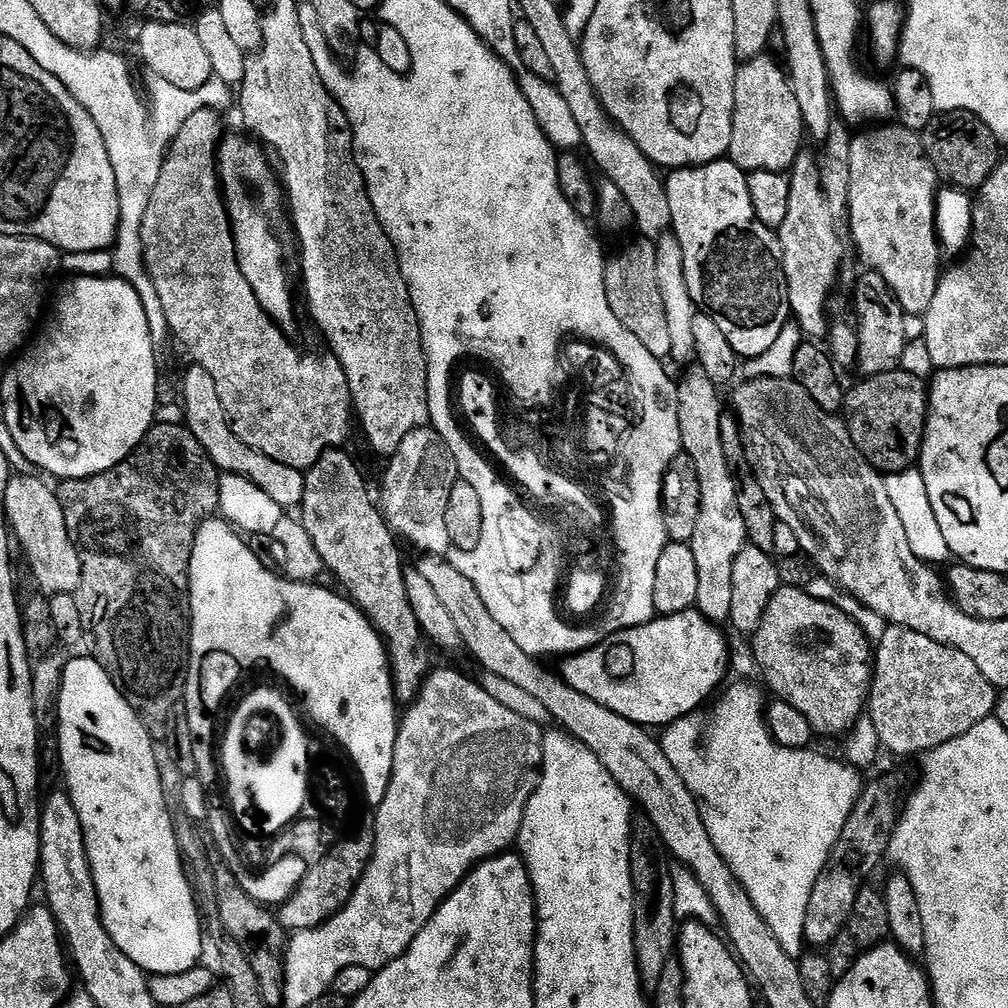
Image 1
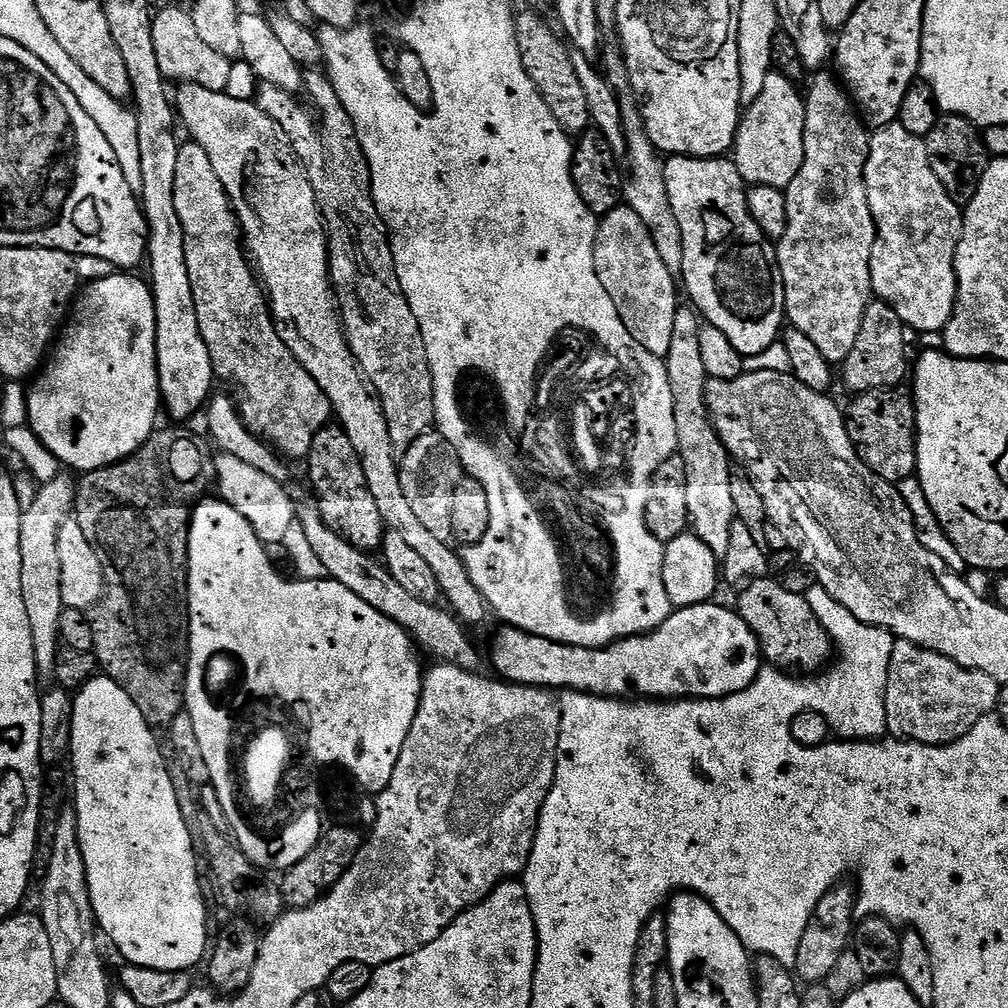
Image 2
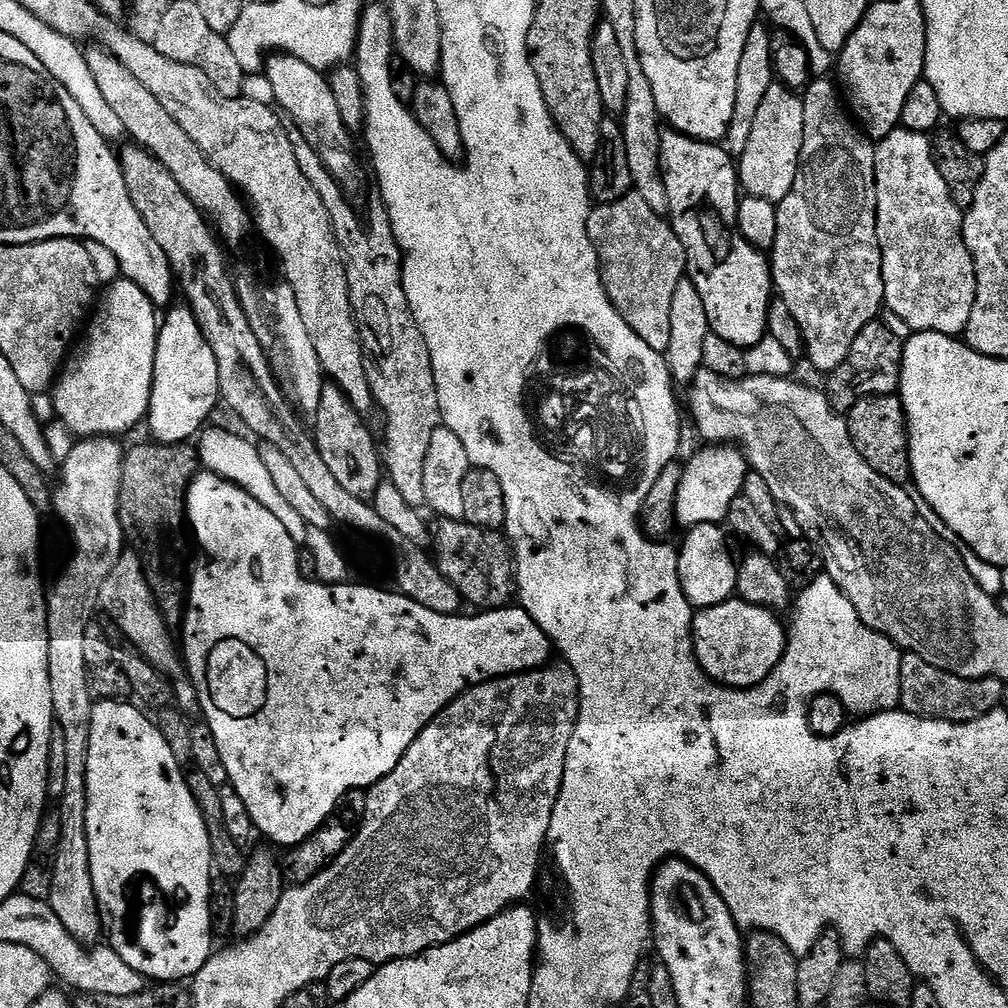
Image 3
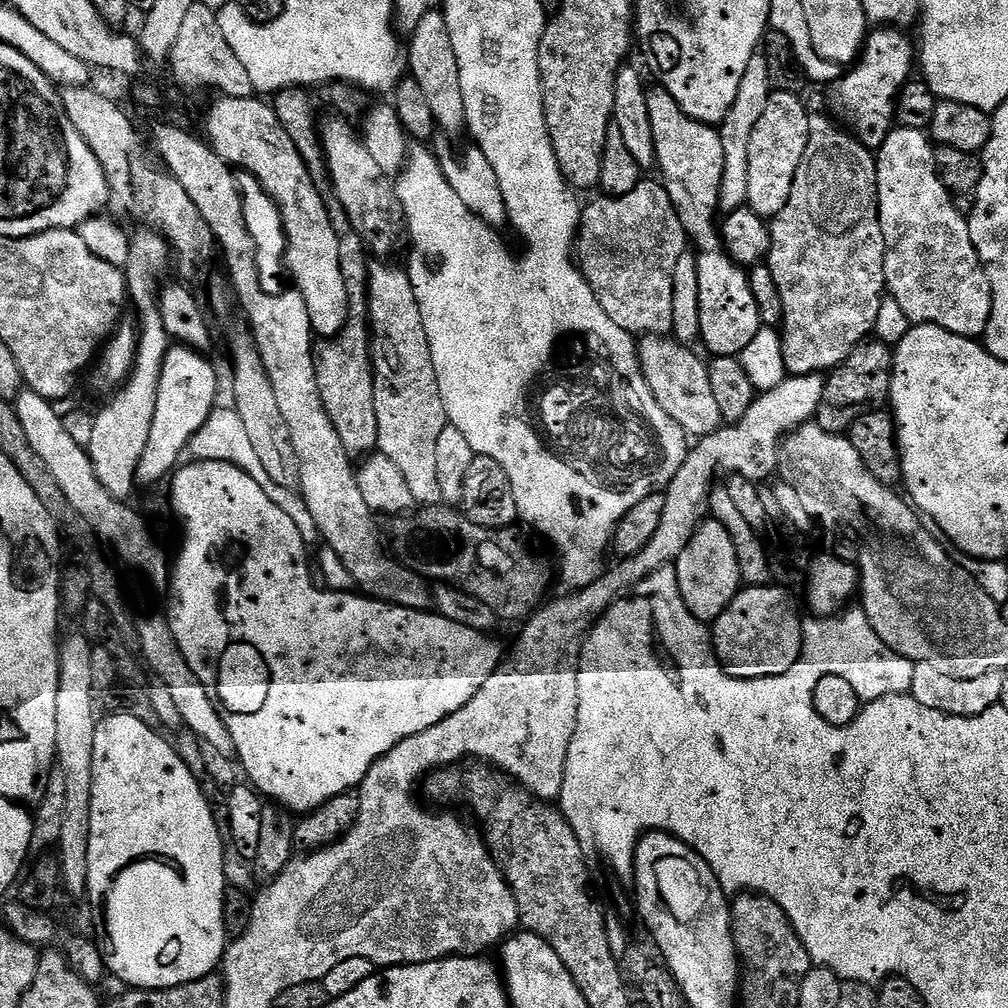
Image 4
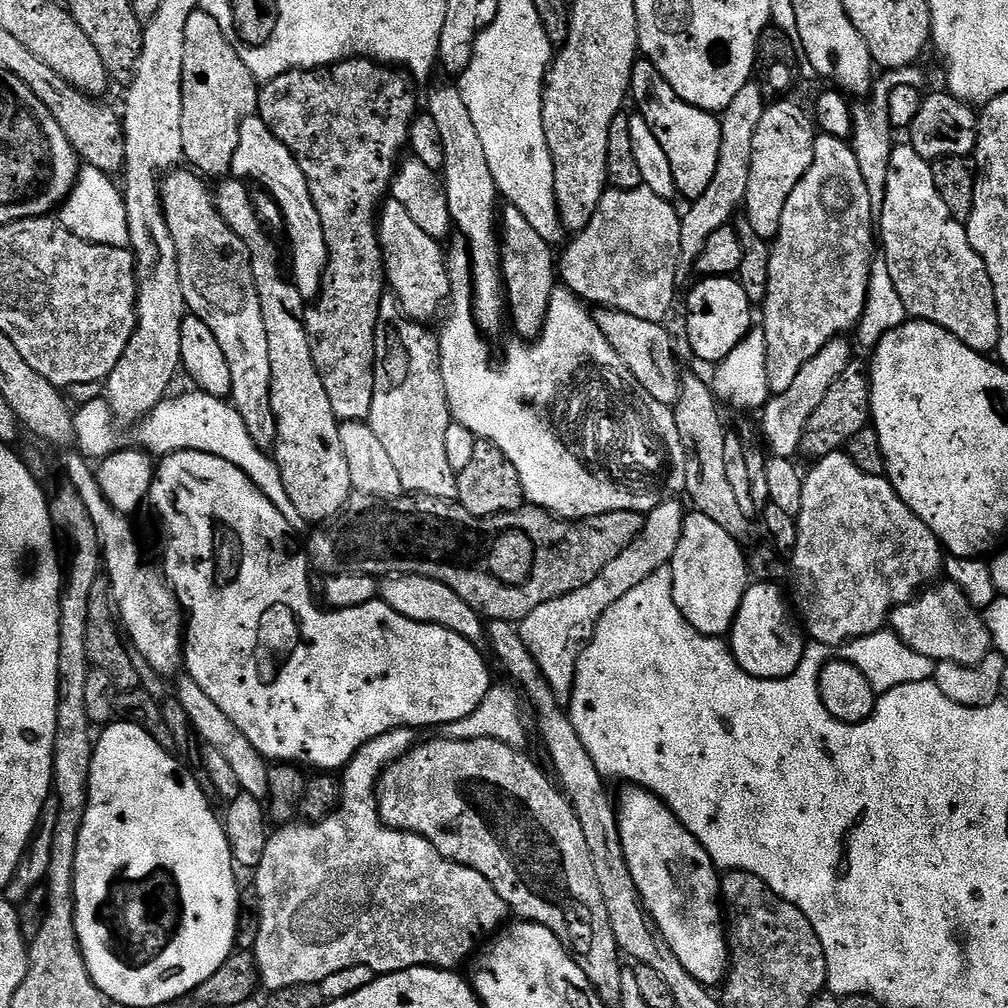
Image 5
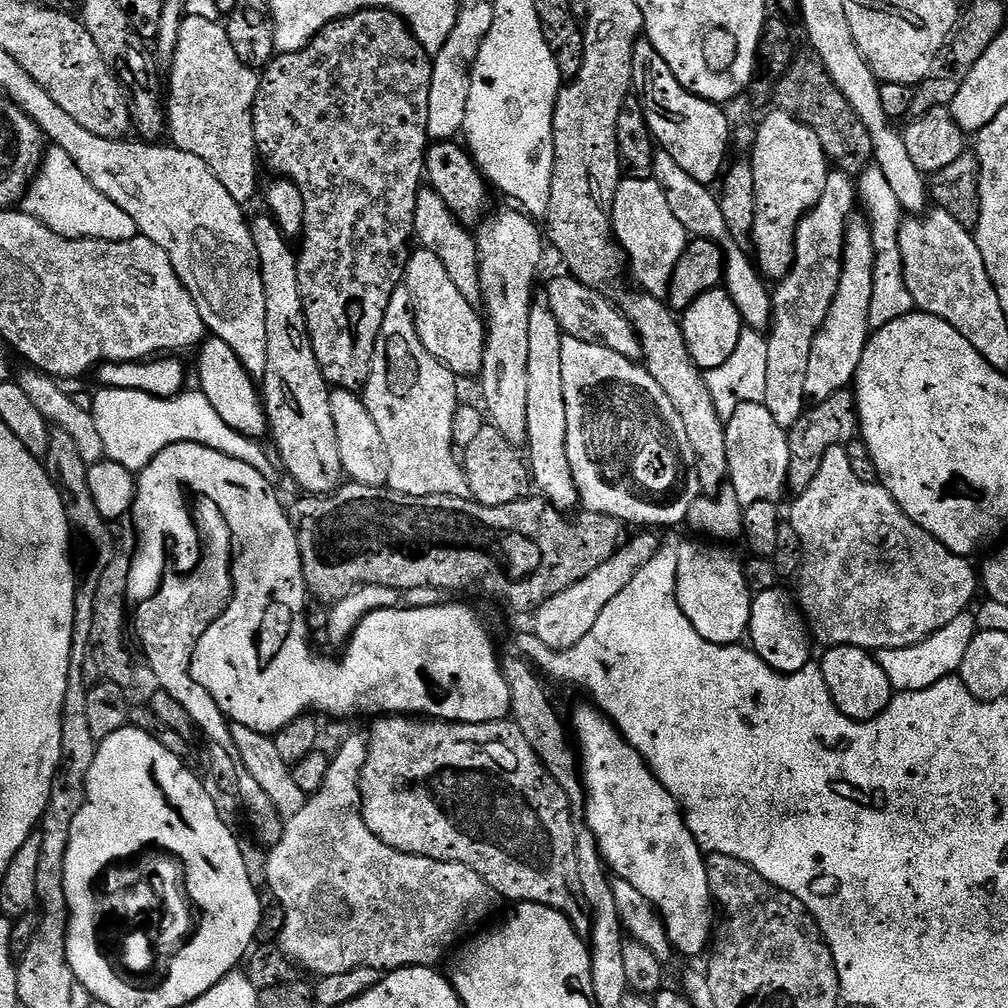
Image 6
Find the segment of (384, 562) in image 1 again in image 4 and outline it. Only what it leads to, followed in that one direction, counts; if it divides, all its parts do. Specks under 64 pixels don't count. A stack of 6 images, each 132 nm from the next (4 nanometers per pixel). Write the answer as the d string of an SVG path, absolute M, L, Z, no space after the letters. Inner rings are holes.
M335 202L327 205L328 218L336 231L338 258L342 282L348 295L348 320L337 336L327 337L324 344L315 349L318 394L326 414L342 438L342 446L348 453L368 454L377 447L377 418L374 414L374 386L372 385L372 358L370 355L370 324L368 318L368 266L369 253L357 232L352 231L352 223L344 213L344 207Z

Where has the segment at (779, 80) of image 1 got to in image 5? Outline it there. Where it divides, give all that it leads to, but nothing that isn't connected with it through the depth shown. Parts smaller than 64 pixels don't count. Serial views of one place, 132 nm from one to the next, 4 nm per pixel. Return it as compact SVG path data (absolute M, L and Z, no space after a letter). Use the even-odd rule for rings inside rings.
M780 98L775 102L769 103L762 114L762 122L758 122L758 130L754 130L754 150L752 151L752 161L750 162L750 186L746 190L744 208L746 209L746 219L750 226L754 226L754 234L758 238L769 242L775 240L779 234L780 223L782 222L782 212L786 210L786 200L790 194L794 194L794 188L814 162L814 146L818 135L814 127L814 120L808 116L796 104Z

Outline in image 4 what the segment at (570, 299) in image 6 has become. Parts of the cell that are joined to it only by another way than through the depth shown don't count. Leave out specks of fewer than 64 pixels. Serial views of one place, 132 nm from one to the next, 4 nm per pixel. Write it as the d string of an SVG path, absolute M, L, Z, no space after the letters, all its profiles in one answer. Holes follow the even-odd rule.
M646 336L639 341L636 357L640 360L642 378L646 380L646 386L650 386L650 394L654 394L658 406L662 406L662 410L666 410L666 414L678 422L685 436L699 438L716 431L722 421L718 402L710 387L708 364L700 361L692 351L691 347L675 338Z

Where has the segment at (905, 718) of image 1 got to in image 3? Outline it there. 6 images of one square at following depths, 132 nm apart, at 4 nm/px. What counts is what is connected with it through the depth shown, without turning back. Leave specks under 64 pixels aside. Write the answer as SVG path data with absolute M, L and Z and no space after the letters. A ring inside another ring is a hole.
M911 654L902 655L902 678L900 679L900 703L903 711L927 720L949 720L955 724L965 724L997 711L1004 696L1005 681L994 677L985 680L958 678L946 670L930 666L922 658Z

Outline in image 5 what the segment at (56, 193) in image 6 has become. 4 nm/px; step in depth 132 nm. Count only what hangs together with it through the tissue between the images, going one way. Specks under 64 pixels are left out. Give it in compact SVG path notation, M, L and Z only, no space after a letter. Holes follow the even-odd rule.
M84 164L79 169L71 194L58 209L58 220L62 227L91 244L127 245L130 240L130 227L126 222L126 202L117 181L115 184L112 180L115 179L109 173Z

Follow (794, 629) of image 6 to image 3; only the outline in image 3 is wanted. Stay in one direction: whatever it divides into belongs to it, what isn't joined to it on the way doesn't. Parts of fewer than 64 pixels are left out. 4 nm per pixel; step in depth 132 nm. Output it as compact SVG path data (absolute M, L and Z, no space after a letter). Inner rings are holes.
M739 598L701 608L692 617L692 643L696 660L707 676L725 688L752 690L780 664L788 633L775 611Z

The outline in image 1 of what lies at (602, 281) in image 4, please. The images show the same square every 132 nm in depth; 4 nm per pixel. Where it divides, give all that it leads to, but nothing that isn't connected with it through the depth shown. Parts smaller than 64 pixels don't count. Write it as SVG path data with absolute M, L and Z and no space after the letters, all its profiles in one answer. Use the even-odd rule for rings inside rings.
M636 238L633 244L628 244L616 257L609 259L604 265L604 285L606 286L606 298L610 302L610 310L614 310L614 318L654 354L661 362L667 361L672 355L670 350L670 329L666 323L666 305L662 303L662 290L658 290L658 258L656 257L656 245L647 238Z

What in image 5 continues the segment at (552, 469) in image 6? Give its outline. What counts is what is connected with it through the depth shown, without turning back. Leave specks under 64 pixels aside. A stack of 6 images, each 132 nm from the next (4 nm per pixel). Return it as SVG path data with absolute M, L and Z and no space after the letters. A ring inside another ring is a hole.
M508 206L505 207L505 212L503 209L502 215L498 220L498 231L502 237L502 267L504 270L504 283L506 287L506 300L510 305L510 318L516 322L516 328L521 332L523 339L528 342L535 341L539 337L540 333L544 330L544 324L548 321L548 311L550 310L550 302L552 301L552 296L555 294L558 287L558 256L555 252L553 245L546 242L546 238L542 238L542 234L538 234L538 230L534 230L534 226L530 226L530 222L526 222L526 218L522 215L518 209Z

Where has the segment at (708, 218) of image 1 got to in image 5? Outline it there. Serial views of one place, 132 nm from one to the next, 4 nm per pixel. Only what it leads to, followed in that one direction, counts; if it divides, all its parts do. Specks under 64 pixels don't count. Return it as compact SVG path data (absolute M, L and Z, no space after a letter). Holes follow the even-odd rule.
M646 58L637 59L632 71L631 99L636 99L638 115L650 122L654 138L658 138L670 166L674 170L674 180L679 195L691 202L706 194L710 182L714 182L714 170L718 170L718 156L722 150L722 130L720 121L713 113L696 108L690 102L678 98L662 78L662 74ZM705 276L697 279L688 296L688 344L692 352L709 366L715 366L746 338L754 327L752 312L754 306L746 298L739 279L731 276Z

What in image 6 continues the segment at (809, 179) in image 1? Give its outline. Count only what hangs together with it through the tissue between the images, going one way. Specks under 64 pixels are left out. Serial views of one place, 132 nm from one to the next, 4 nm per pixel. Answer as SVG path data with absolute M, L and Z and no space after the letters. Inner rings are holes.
M829 171L822 198L804 215L796 231L796 261L771 293L772 321L766 336L768 353L763 404L770 410L774 422L785 430L791 430L806 411L806 366L810 366L810 346L814 346L814 338L826 322L826 314L830 314L834 294L838 294L844 239L855 208L858 208L857 181L847 172Z

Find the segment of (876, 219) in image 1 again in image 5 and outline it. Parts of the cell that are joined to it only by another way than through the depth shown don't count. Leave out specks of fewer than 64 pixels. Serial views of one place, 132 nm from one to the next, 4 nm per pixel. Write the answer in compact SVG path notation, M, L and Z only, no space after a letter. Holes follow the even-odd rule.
M908 142L897 143L892 150L885 202L878 211L878 242L882 247L882 257L890 268L895 289L911 319L942 326L975 352L995 353L1000 327L990 274L982 258L978 258L974 246L970 246L967 227L952 217L946 202L942 202L942 194L938 194L938 186L934 182L932 164L924 160L922 154L918 154L918 150L914 150Z

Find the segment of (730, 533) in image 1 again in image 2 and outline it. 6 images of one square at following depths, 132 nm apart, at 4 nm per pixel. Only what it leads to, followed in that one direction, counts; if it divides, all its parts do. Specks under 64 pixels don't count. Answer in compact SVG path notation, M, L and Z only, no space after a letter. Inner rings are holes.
M691 306L677 307L670 350L664 369L670 378L670 394L674 394L674 430L676 447L682 462L686 462L686 510L691 531L718 558L730 547L730 530L738 519L734 498L730 498L730 478L734 467L722 438L718 438L710 410L706 406L706 386L709 377L702 366L698 334L701 317Z

